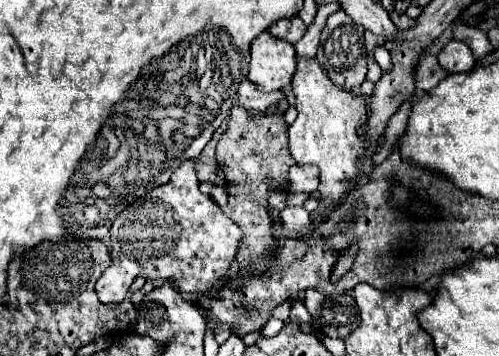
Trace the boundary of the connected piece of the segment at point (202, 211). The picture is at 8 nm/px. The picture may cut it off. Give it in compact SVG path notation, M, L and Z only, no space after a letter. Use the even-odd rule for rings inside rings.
M191 160L183 162L167 184L137 198L127 210L117 214L109 234L113 262L95 284L97 296L103 304L123 302L129 286L139 276L145 280L169 282L181 294L211 294L227 276L243 242L239 226L221 212L211 196L201 194Z

